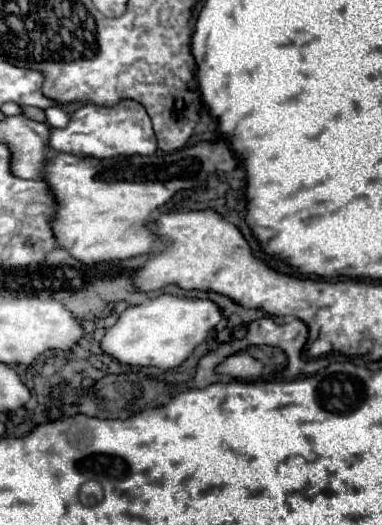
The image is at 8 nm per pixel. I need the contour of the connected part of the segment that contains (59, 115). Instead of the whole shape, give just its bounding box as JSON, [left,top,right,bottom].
[44,105,70,128]

